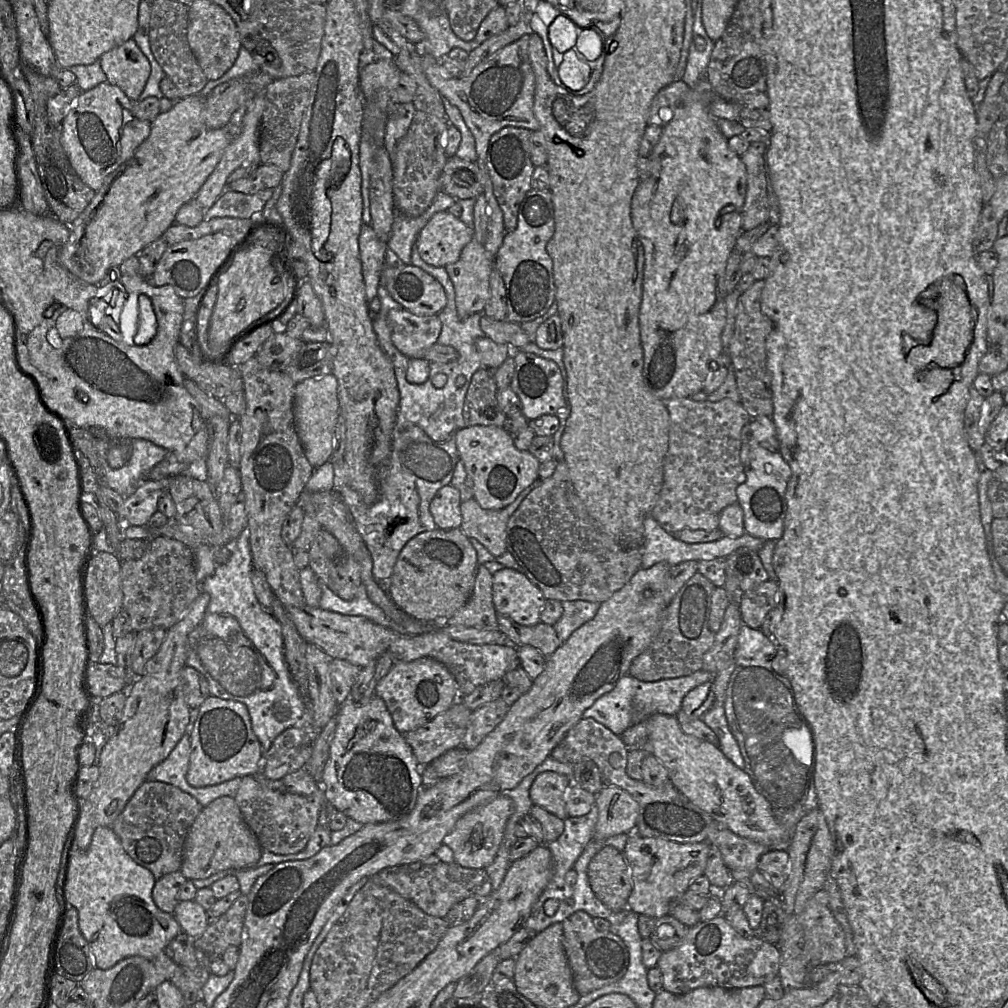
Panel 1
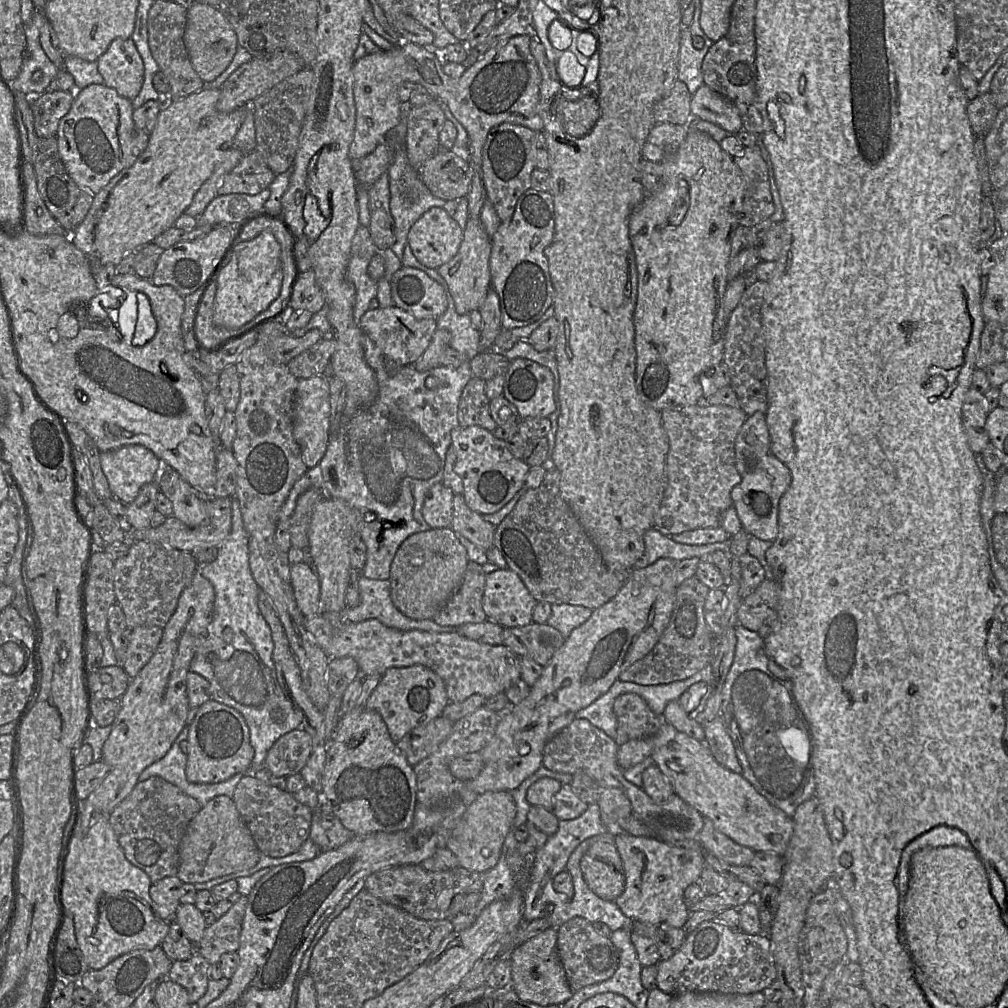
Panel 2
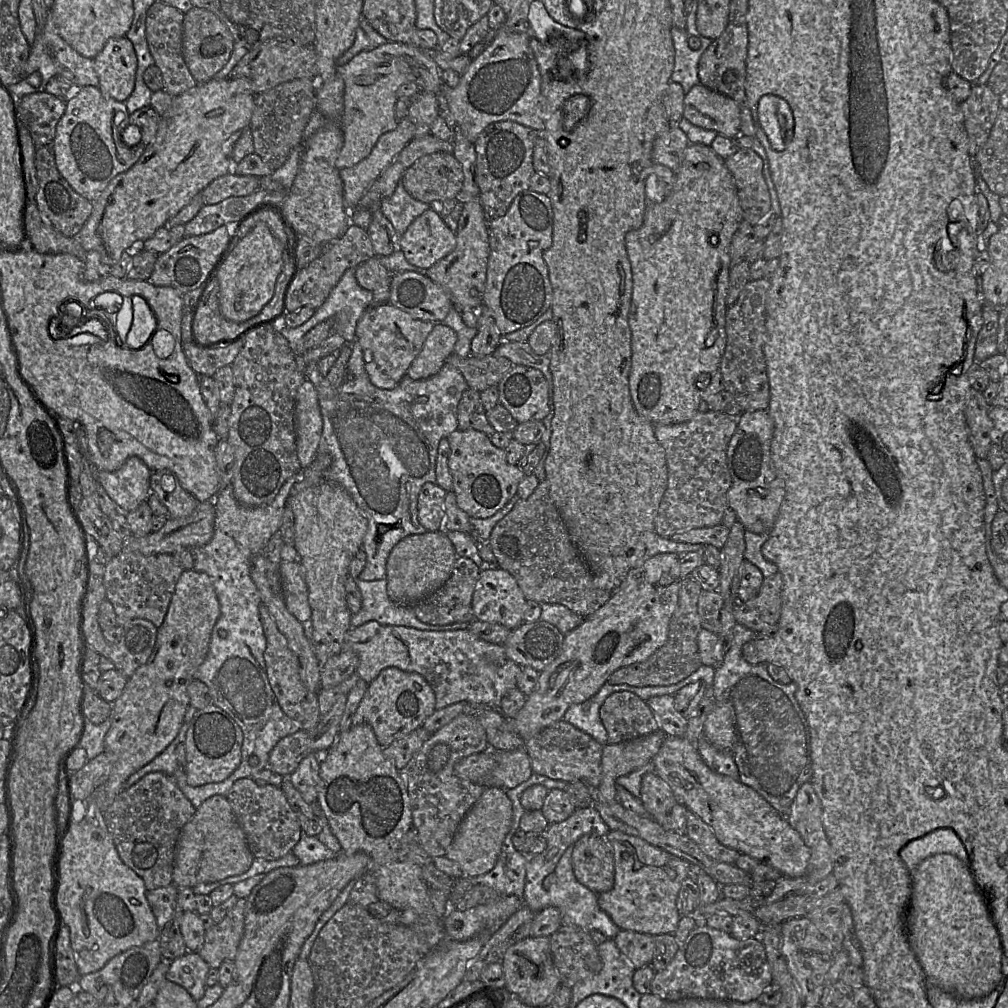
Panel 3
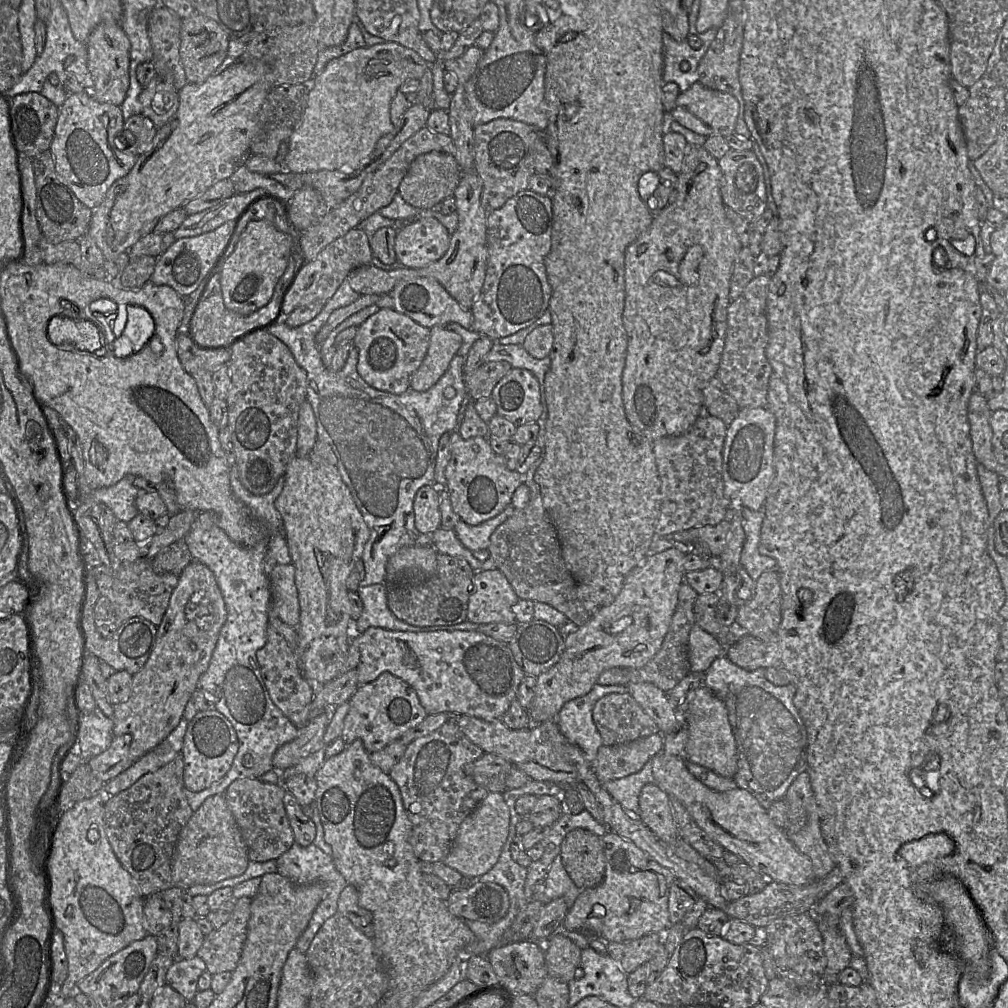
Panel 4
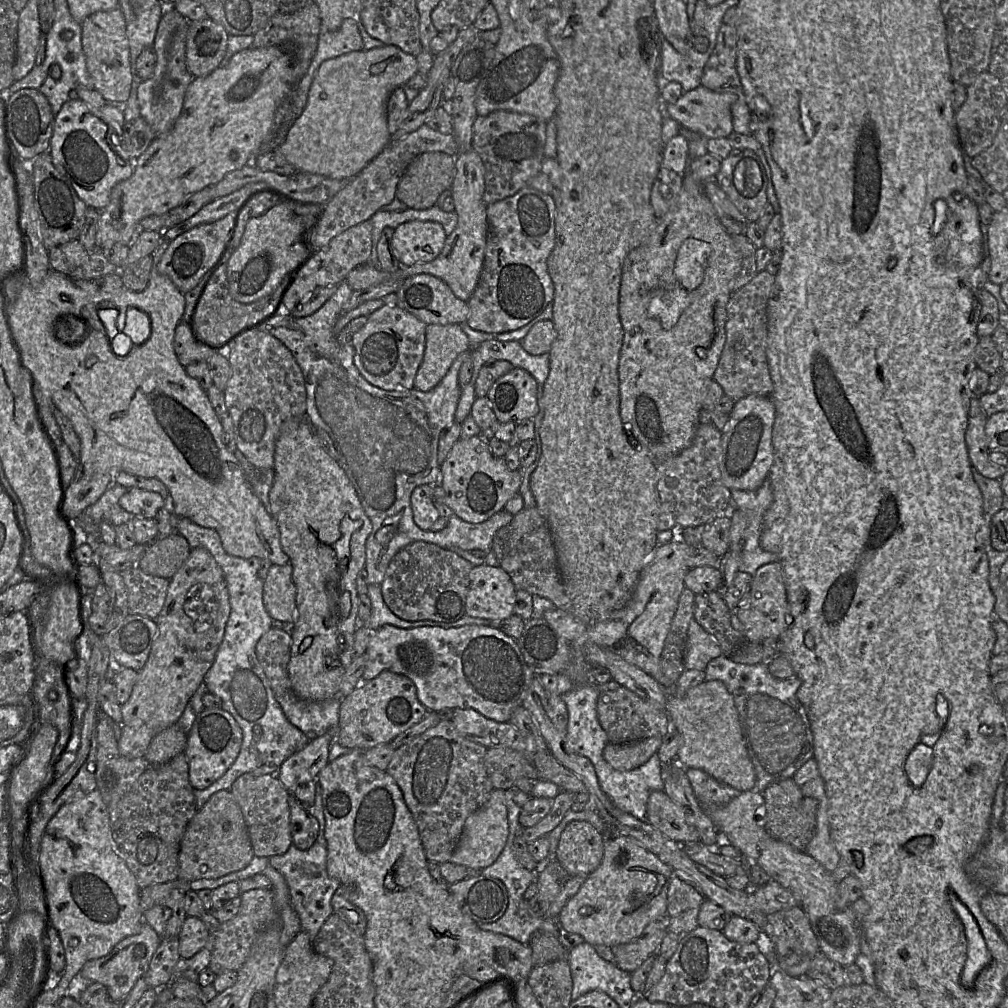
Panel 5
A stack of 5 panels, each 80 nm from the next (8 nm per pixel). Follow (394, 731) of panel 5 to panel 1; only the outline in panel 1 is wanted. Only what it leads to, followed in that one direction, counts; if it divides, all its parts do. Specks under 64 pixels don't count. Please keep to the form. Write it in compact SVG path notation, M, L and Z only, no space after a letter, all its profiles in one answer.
M429 657L395 662L378 683L375 694L384 701L394 727L401 734L424 725L458 700L458 688L452 674L443 664Z

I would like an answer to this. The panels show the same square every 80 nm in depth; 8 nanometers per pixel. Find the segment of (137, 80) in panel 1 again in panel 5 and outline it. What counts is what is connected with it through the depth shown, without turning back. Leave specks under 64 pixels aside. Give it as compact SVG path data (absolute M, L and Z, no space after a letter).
M118 7L109 11L96 12L81 23L82 49L86 57L88 72L94 89L108 104L116 105L124 112L125 102L130 97L132 71L129 39L122 10Z

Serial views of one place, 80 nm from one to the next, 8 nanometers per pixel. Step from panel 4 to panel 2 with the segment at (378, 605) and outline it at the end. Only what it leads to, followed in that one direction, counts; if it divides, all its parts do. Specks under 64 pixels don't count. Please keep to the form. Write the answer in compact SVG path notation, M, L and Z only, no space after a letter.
M359 577L360 601L355 607L347 607L342 613L345 621L357 623L377 619L383 625L401 631L454 632L454 626L441 626L432 619L412 619L402 613L392 602L390 581Z

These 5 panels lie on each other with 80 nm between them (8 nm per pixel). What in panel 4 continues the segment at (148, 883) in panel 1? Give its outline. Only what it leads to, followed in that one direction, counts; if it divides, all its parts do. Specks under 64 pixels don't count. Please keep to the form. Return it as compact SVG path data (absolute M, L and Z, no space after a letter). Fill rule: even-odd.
M105 784L98 790L93 796L76 802L70 809L66 810L61 817L58 819L54 837L52 843L52 855L49 861L50 874L52 879L52 892L51 892L51 902L54 908L54 913L57 920L57 927L64 935L64 947L68 960L68 976L62 985L56 984L54 987L54 998L75 998L74 986L84 979L89 974L93 973L106 959L108 959L113 954L122 950L123 948L129 946L131 943L141 940L148 935L148 931L144 926L144 901L145 898L140 891L138 883L130 875L130 873L122 866L118 858L116 857L113 849L109 843L106 834L106 822L105 822L105 805L107 801L113 795L109 794L105 789ZM97 827L99 831L99 839L92 842L88 839L88 831L90 828Z

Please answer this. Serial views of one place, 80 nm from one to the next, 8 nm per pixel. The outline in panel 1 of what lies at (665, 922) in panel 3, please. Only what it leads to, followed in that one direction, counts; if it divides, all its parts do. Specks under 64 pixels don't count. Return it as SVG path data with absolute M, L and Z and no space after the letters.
M635 831L627 835L629 838L622 853L633 880L627 908L639 915L657 918L670 914L687 927L701 922L698 911L683 905L672 906L672 902L684 894L696 878L704 875L711 845L708 842L681 844L660 838L642 837Z

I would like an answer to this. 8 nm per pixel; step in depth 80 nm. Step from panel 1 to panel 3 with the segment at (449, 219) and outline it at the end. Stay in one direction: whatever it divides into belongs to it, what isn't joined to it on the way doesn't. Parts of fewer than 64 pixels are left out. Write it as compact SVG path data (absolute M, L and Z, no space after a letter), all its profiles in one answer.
M428 209L418 216L406 229L404 234L399 238L397 248L400 249L406 260L419 268L428 269L436 262L450 254L456 247L456 234L444 223L442 217L433 209Z

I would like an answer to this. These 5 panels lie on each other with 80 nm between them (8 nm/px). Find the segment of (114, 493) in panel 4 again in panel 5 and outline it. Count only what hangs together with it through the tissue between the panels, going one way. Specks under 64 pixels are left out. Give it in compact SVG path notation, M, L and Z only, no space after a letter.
M113 481L102 496L84 511L83 519L96 525L106 521L114 527L130 524L135 516L119 505L119 499L127 491L127 488Z

